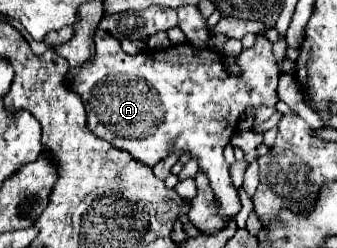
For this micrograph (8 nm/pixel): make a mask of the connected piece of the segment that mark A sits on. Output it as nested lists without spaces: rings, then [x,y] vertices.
[[[98,29],[94,33],[94,47],[96,53],[92,59],[88,59],[82,67],[70,71],[66,75],[66,85],[76,91],[86,107],[86,127],[100,139],[110,141],[116,149],[130,153],[136,161],[140,161],[146,167],[154,167],[158,161],[168,157],[172,151],[176,153],[190,153],[198,159],[198,167],[206,173],[210,181],[210,189],[214,191],[214,201],[218,203],[218,215],[226,221],[232,221],[242,205],[236,193],[236,187],[230,181],[228,175],[228,163],[222,157],[224,147],[230,143],[232,135],[238,131],[238,119],[244,113],[246,107],[258,107],[268,105],[274,107],[278,103],[276,87],[278,87],[278,67],[272,53],[272,43],[258,35],[252,49],[246,49],[238,55],[238,65],[242,67],[242,77],[234,77],[226,71],[224,61],[218,53],[210,49],[196,49],[188,43],[174,45],[168,49],[156,49],[156,51],[142,51],[138,55],[128,55],[122,51],[120,41],[108,35],[106,31]]]

